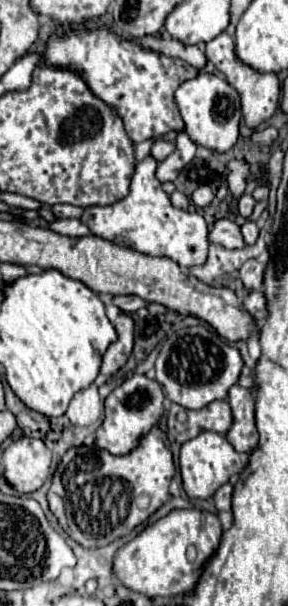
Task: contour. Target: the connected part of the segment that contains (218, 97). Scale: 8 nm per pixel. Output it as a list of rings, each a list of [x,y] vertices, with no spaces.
[[[201,72],[197,78],[183,82],[177,88],[175,100],[179,104],[185,122],[185,132],[195,144],[205,146],[213,152],[227,152],[233,148],[233,144],[239,138],[241,108],[239,108],[239,94],[237,90],[233,90],[233,86],[229,86],[229,82],[225,82],[215,74]]]

